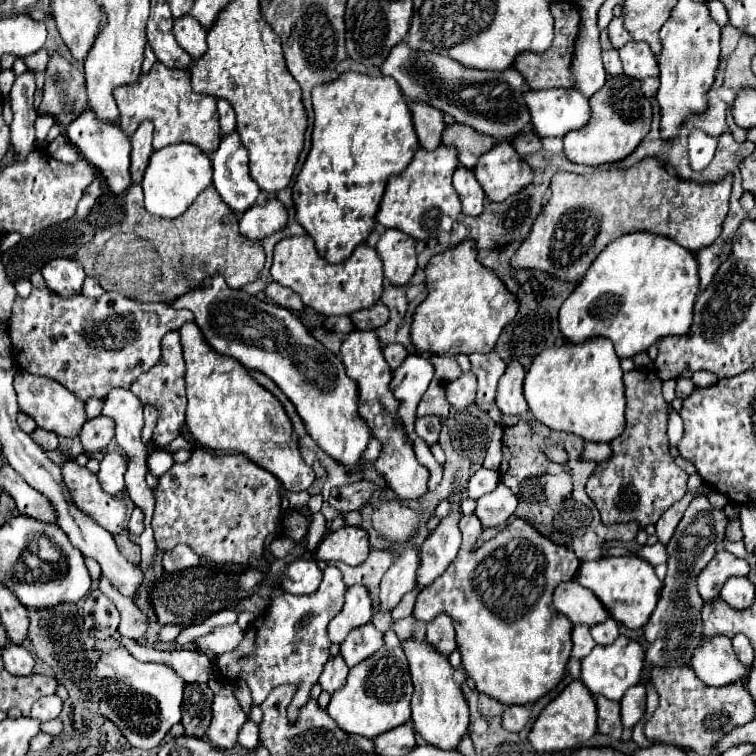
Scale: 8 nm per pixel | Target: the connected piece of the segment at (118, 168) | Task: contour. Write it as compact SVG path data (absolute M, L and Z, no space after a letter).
M85 110L77 120L73 120L67 126L67 138L81 152L81 156L99 170L101 178L105 180L105 184L109 186L109 190L113 194L125 194L125 190L133 184L131 172L129 172L129 166L131 166L131 158L129 158L131 142L117 124L101 122L101 120L93 118L91 110Z

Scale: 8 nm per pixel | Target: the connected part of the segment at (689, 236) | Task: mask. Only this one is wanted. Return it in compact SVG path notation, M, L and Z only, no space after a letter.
M645 158L643 162L627 170L601 170L593 174L557 172L551 178L551 198L545 204L541 216L535 220L527 240L513 254L511 268L541 270L561 282L579 282L585 276L591 262L609 242L631 232L655 232L657 236L667 236L675 240L679 246L697 252L705 246L711 246L719 238L723 220L729 212L729 196L731 196L731 178L723 178L717 184L683 182L677 176L673 178L673 172L663 168L657 158Z

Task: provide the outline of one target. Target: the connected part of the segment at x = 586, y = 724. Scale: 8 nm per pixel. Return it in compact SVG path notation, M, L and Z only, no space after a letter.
M573 680L569 686L563 688L563 692L553 698L539 718L535 720L531 732L529 732L529 742L531 746L541 752L541 754L553 754L561 752L567 748L573 748L585 740L589 740L597 732L597 706L595 698L589 694L589 690L583 686L581 680Z

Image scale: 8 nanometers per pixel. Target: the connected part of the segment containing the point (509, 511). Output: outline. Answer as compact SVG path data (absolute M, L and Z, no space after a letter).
M499 484L493 492L477 500L475 514L481 520L481 526L489 528L489 526L505 524L513 516L515 508L517 508L517 498L511 494L507 486Z

